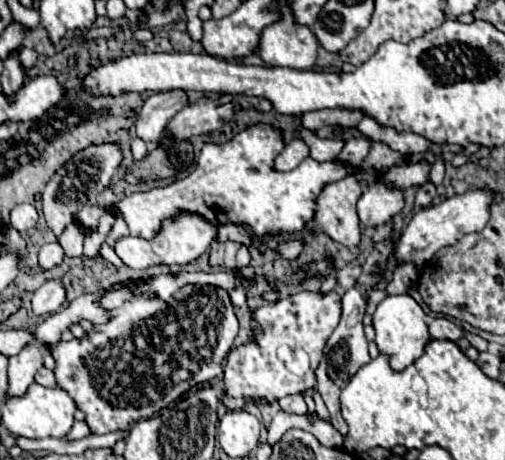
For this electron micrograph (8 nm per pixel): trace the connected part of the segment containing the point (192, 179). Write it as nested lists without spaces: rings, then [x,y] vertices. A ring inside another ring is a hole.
[[[264,123],[248,125],[222,145],[206,143],[200,149],[196,169],[186,179],[174,181],[166,187],[150,189],[146,193],[132,193],[120,199],[114,207],[82,205],[74,213],[74,221],[90,231],[96,231],[104,213],[118,211],[132,237],[154,239],[160,233],[164,219],[172,219],[180,213],[196,213],[212,225],[222,225],[228,221],[236,225],[248,225],[258,239],[272,237],[276,233],[298,233],[308,221],[314,219],[316,199],[324,185],[358,173],[358,169],[348,163],[344,165],[338,159],[320,163],[312,157],[306,157],[294,171],[282,173],[274,169],[274,159],[282,149],[284,137],[280,129]]]

